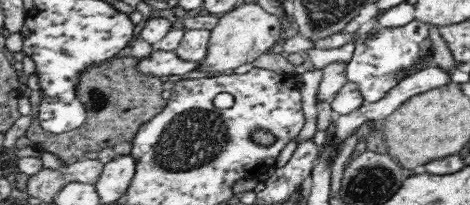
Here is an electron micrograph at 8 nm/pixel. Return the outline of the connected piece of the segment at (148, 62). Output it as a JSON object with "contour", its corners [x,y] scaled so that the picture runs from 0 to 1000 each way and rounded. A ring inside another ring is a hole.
{"contour":[[[323,239],[315,273],[289,283],[287,337],[302,371],[330,371],[332,380],[360,376],[370,361],[391,366],[419,327],[421,302],[391,302],[383,293],[372,249]]]}

